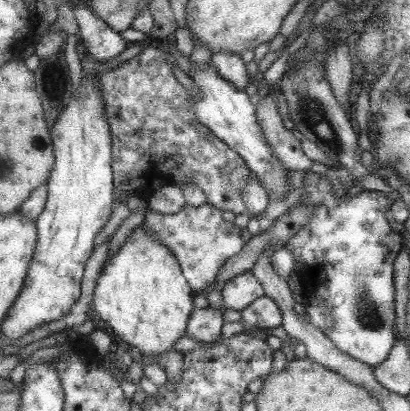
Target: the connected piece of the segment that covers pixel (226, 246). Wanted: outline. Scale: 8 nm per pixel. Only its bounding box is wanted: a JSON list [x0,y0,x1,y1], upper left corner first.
[139,203,252,292]

